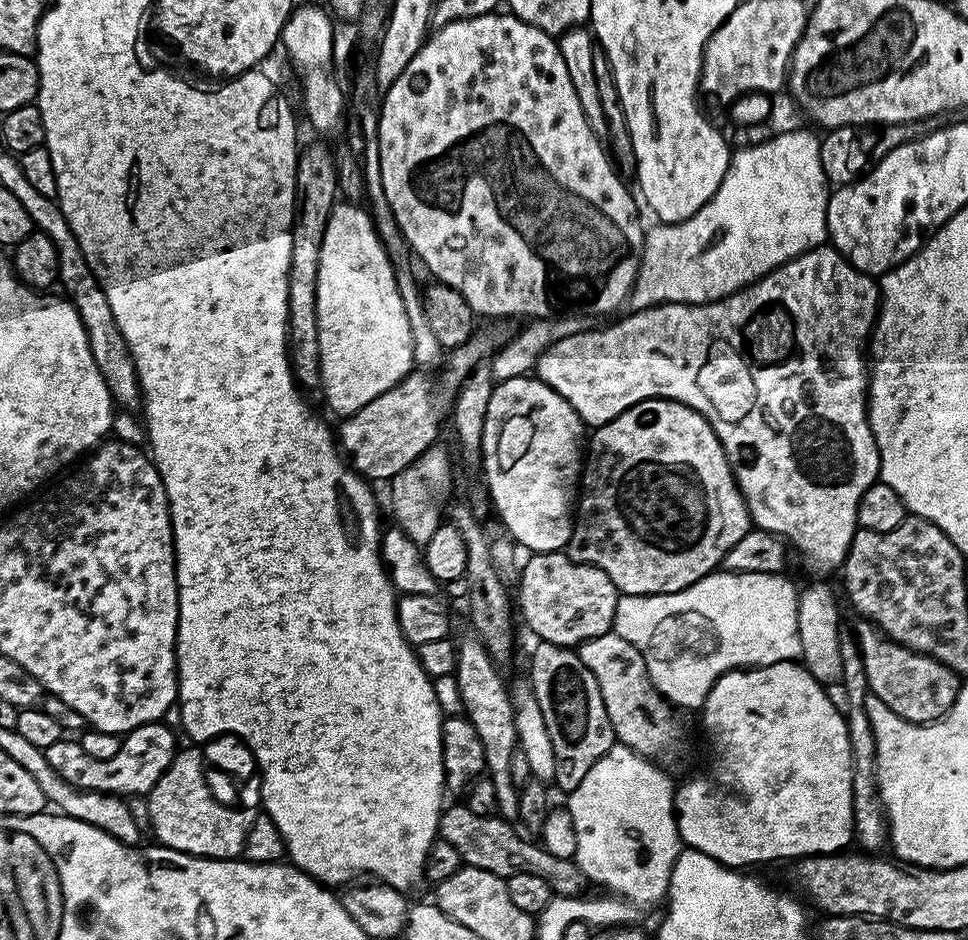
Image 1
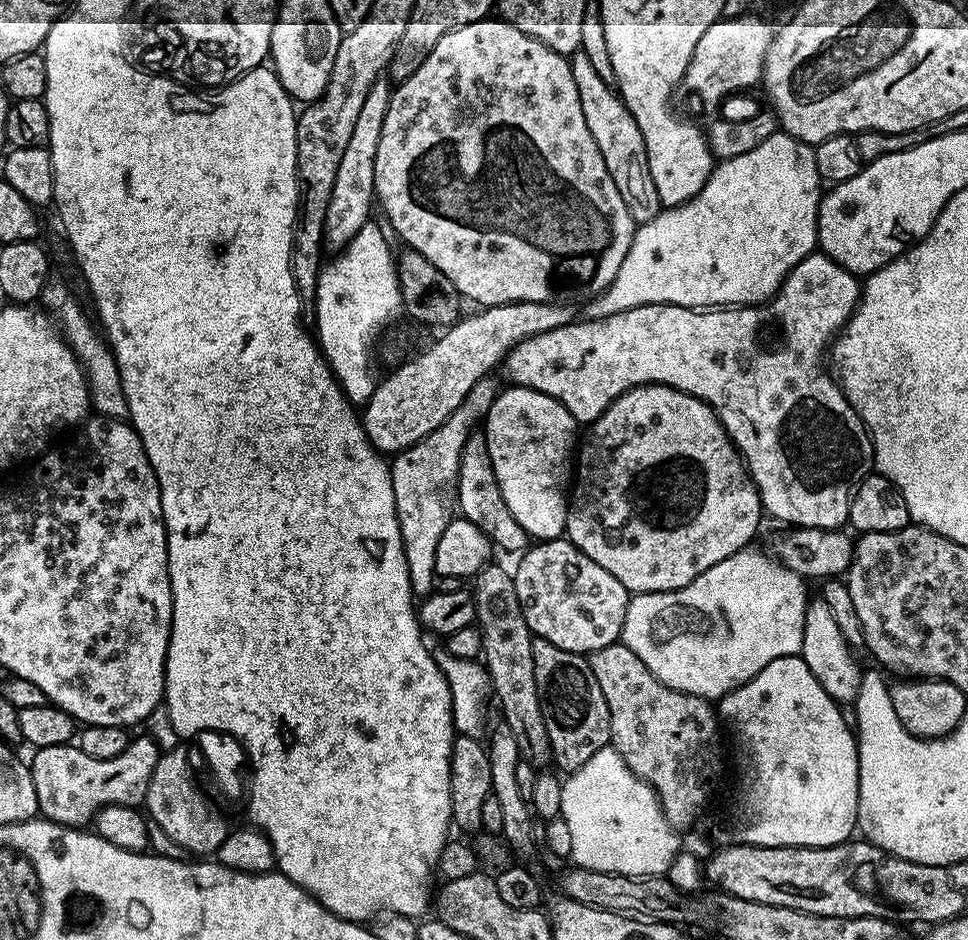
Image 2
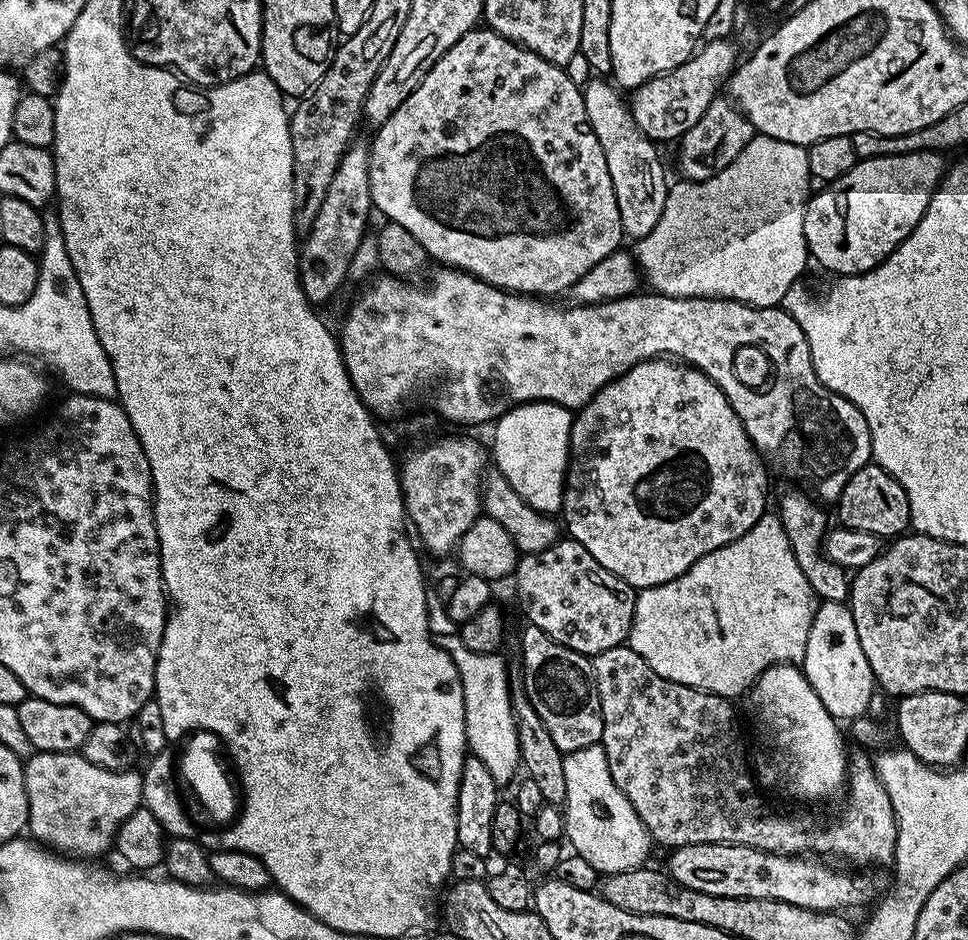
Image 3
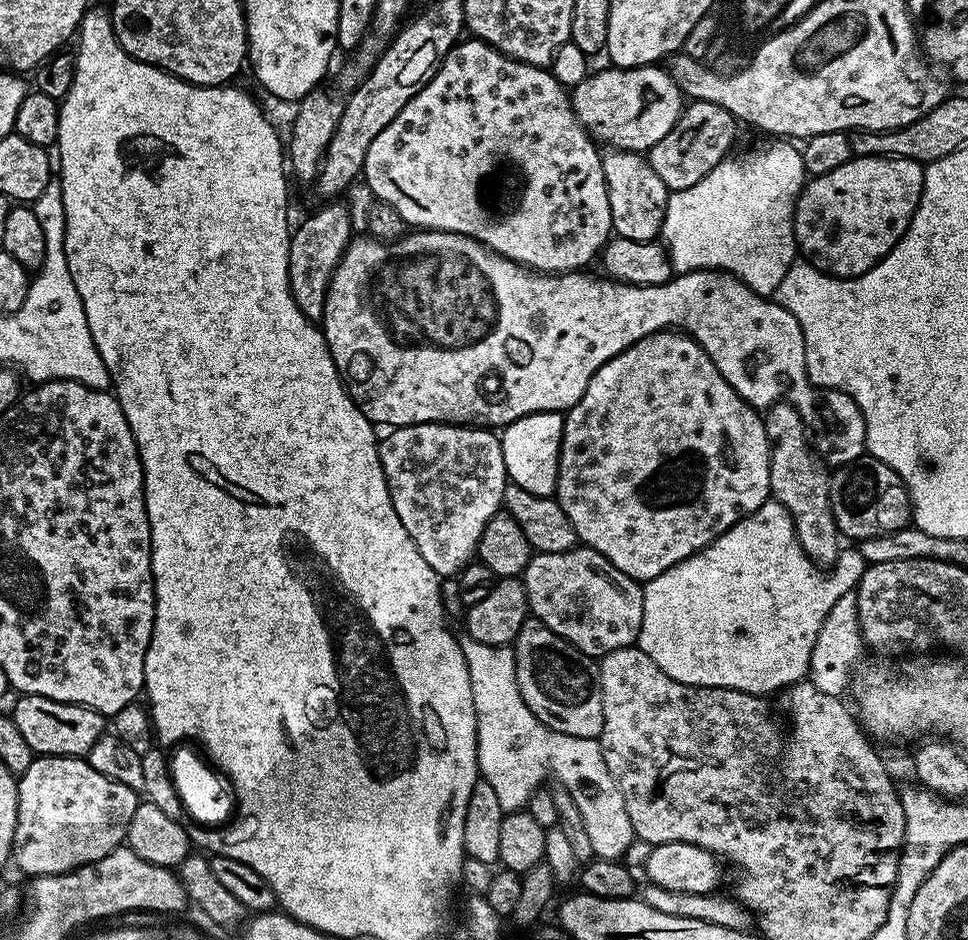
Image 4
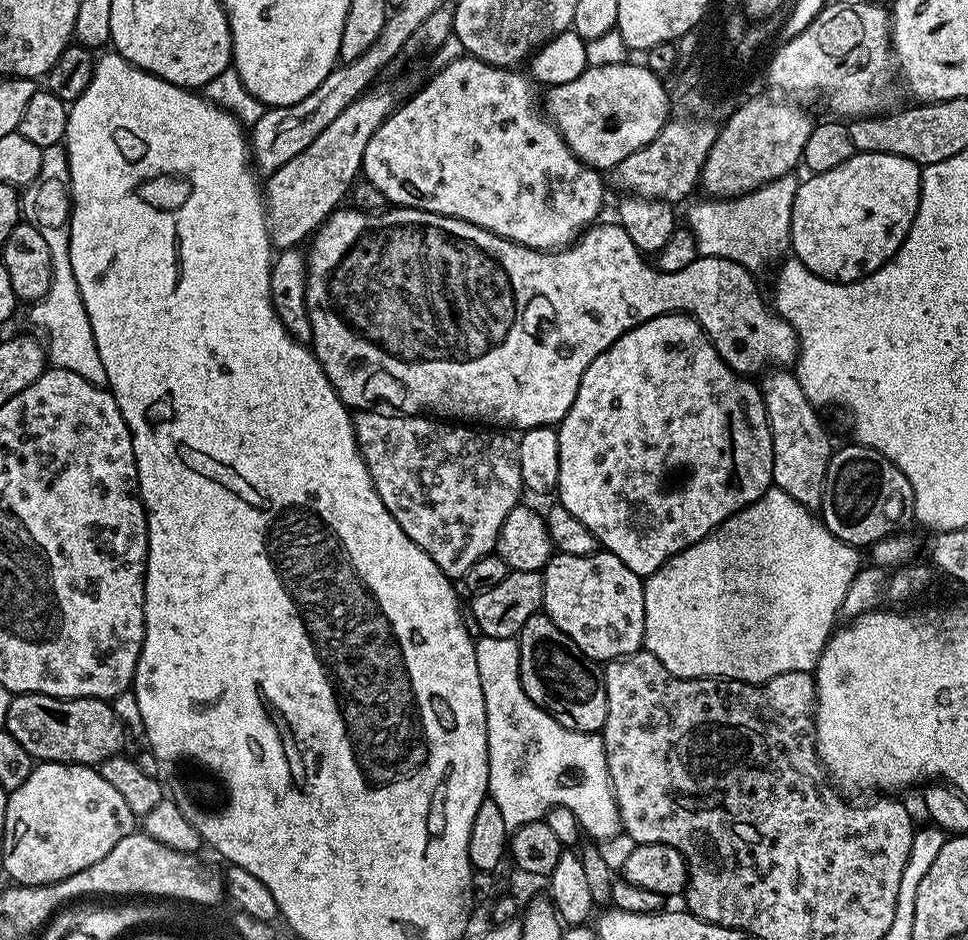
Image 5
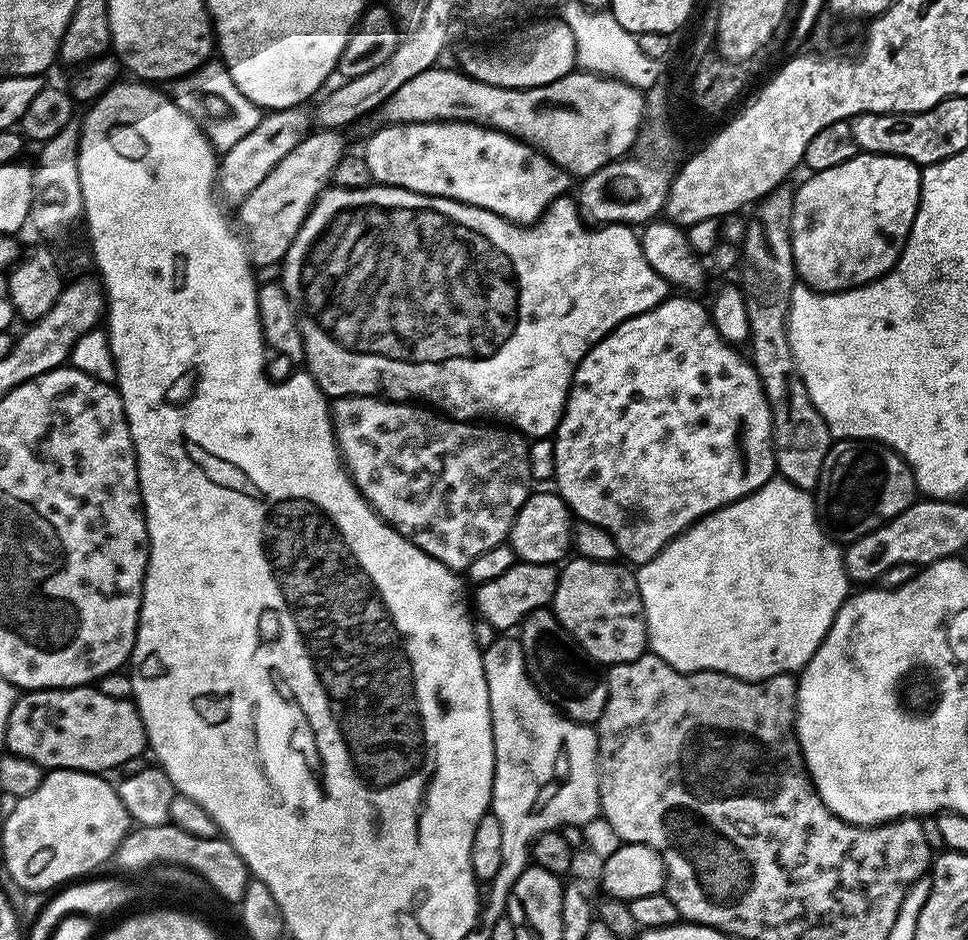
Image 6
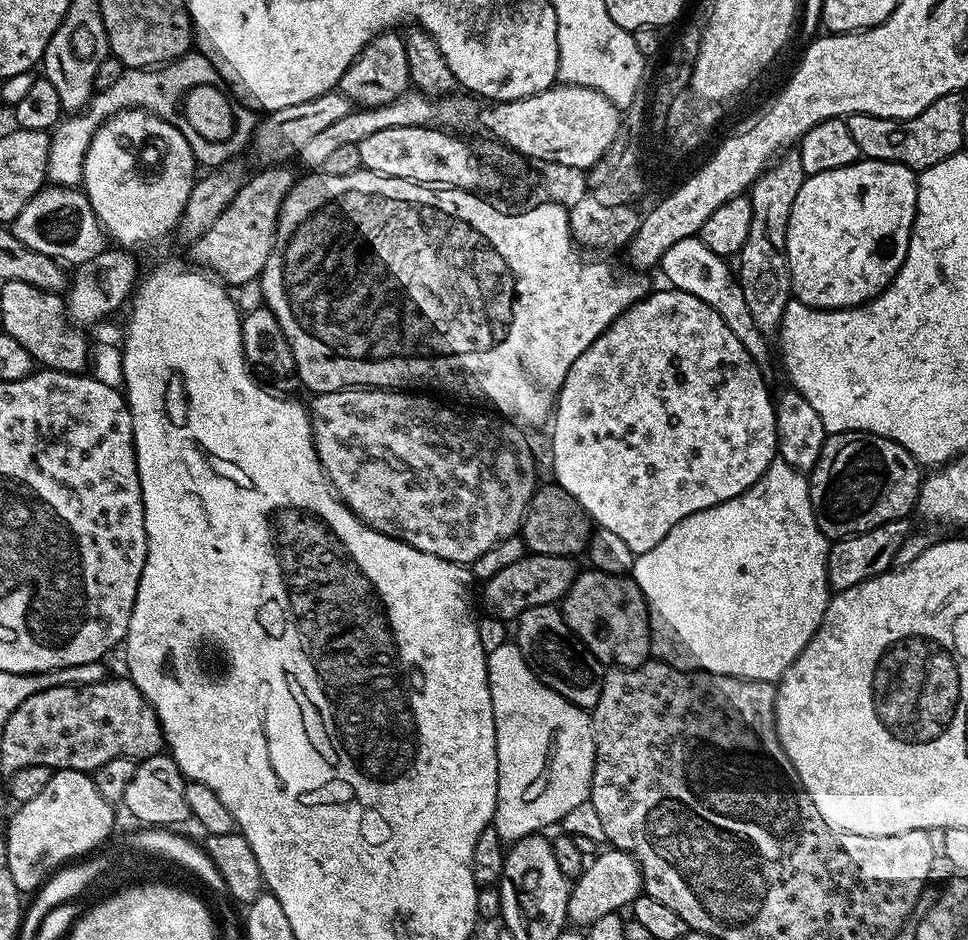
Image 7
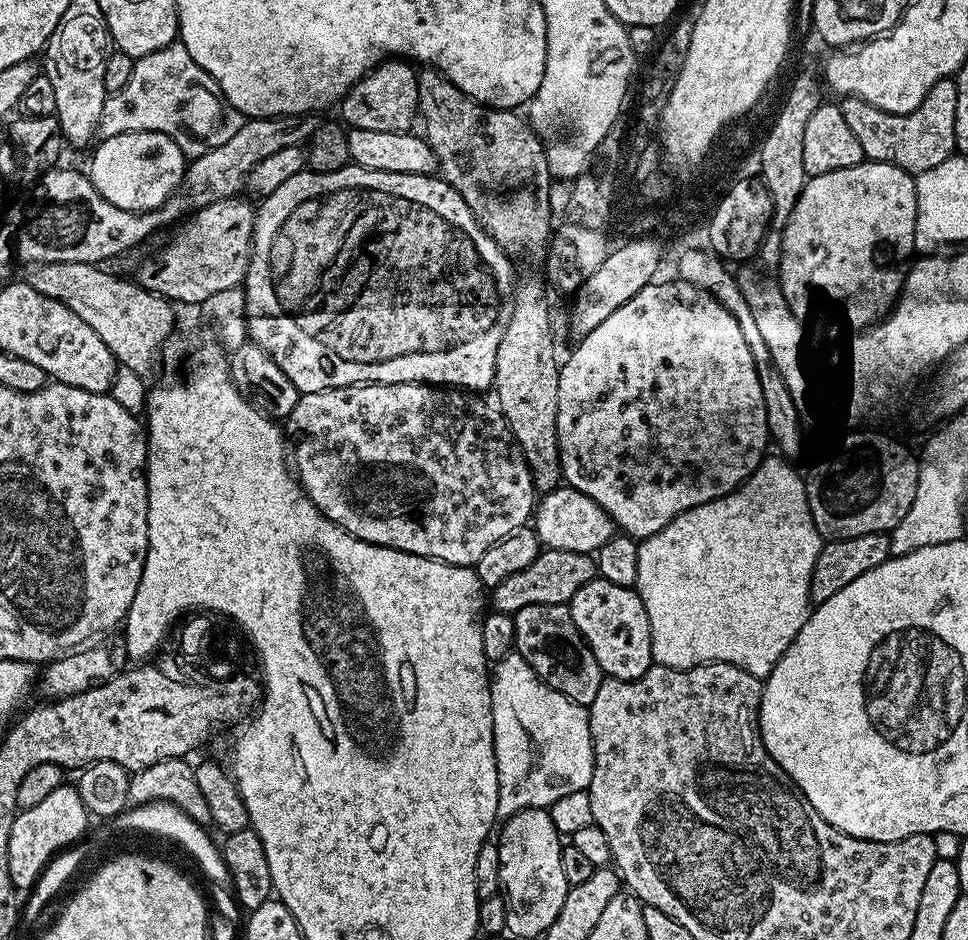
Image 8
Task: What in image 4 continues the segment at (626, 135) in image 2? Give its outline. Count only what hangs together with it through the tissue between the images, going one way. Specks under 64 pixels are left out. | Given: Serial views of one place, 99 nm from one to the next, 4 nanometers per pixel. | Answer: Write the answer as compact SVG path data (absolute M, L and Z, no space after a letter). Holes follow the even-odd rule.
M608 150L602 156L602 170L610 198L613 233L631 240L657 239L664 224L670 193L662 178L654 174L650 162L638 152Z

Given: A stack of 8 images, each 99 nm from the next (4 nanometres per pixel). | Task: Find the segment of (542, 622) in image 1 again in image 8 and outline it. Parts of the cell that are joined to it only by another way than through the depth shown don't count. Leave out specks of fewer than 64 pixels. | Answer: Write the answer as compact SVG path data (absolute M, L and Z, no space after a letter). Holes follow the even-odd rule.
M595 578L574 594L570 607L574 626L590 646L594 658L598 658L598 666L605 677L637 680L646 674L648 668L653 667L650 618L635 588L614 586L614 582Z

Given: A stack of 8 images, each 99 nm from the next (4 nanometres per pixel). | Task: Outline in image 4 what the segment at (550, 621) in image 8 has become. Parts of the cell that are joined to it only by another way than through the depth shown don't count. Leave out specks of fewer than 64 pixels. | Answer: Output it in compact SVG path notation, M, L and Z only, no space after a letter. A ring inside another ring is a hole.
M535 618L518 630L514 651L518 690L532 713L553 732L597 739L604 721L599 663Z

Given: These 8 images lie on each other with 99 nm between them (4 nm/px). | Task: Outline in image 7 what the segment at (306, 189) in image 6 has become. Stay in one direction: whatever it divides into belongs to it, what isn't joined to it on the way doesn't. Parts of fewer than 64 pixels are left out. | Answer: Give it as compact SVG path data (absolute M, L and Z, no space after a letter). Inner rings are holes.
M264 166L252 177L245 179L240 185L238 194L218 214L214 226L202 234L190 252L201 269L219 278L225 285L248 284L259 277L266 266L266 258L272 253L272 243L276 240L276 223L282 210L282 202L292 189L294 175L288 166Z

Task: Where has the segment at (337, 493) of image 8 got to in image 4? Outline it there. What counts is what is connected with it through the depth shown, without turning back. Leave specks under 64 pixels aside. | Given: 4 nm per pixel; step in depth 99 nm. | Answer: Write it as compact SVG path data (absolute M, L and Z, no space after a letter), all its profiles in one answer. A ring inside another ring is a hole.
M434 423L407 424L401 428L392 428L389 433L385 440L383 437L379 441L380 461L382 462L382 470L386 474L386 482L390 490L390 502L394 502L394 511L398 513L398 518L402 518L402 526L406 526L406 534L410 534L410 538L418 546L418 554L422 554L422 558L426 558L426 566L430 566L430 570L434 570L437 576L441 578L455 577L468 564L473 563L480 546L482 530L486 530L486 522L490 522L490 518L501 511L504 502L504 491L507 490L510 481L506 470L506 462L502 458L500 436L495 431L489 430L484 426Z

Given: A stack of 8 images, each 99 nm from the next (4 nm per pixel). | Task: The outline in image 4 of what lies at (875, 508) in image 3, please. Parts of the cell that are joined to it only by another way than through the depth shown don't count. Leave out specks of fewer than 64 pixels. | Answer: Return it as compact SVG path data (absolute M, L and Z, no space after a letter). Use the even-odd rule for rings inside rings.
M865 455L852 464L837 467L831 473L830 506L834 510L834 522L838 522L841 537L852 539L852 542L869 540L875 536L885 536L909 527L912 520L912 500L908 496L908 487L904 479L898 475L886 462L875 460L873 456Z

